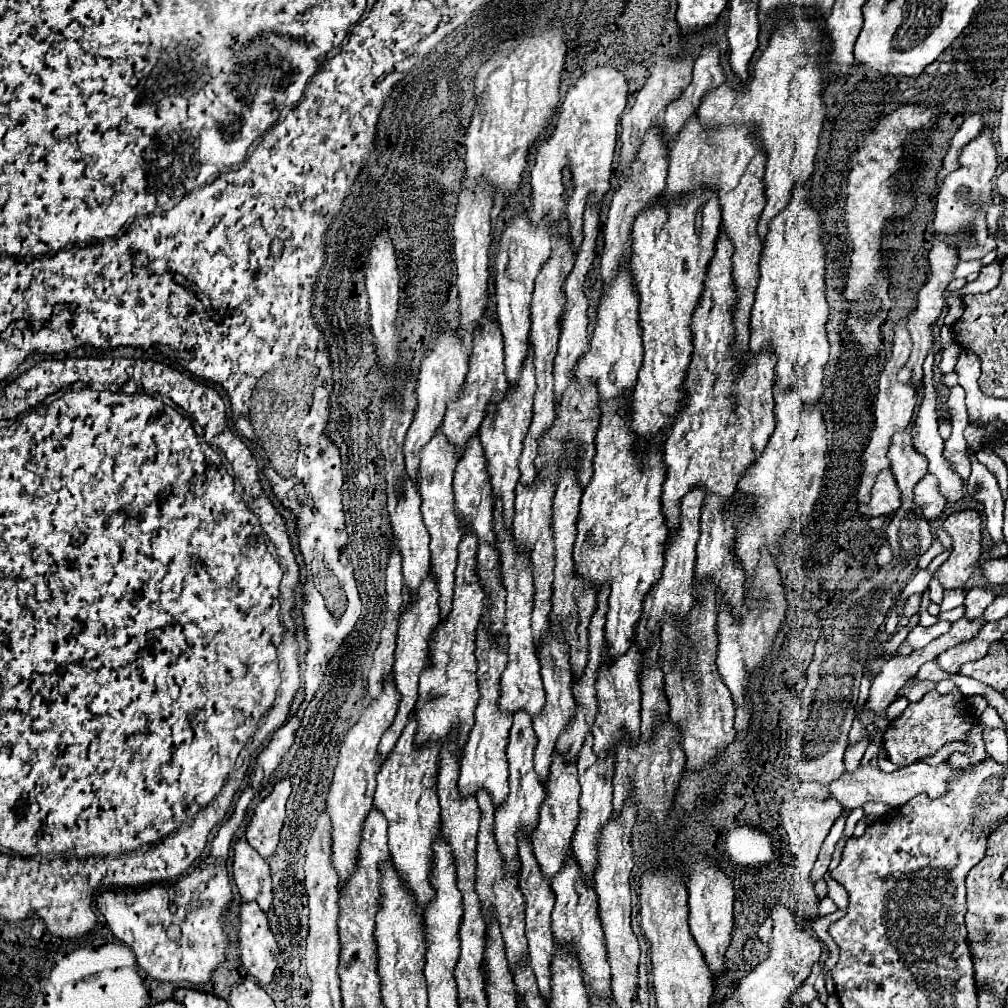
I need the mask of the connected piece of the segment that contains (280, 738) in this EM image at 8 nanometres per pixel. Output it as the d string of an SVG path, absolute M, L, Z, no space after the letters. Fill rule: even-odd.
M307 580L307 584L303 586L303 592L305 592L305 604L303 604L303 616L305 616L305 626L307 626L307 640L309 640L309 652L305 656L305 662L307 662L307 670L303 674L303 680L305 680L305 699L301 703L297 713L290 717L279 732L273 734L273 740L271 742L283 742L283 756L289 752L293 740L295 740L295 732L299 730L299 722L301 722L306 707L309 702L316 696L319 686L321 686L321 680L323 680L323 674L329 666L329 660L335 656L335 652L339 648L343 648L351 636L351 632L355 630L357 626L357 620L361 616L361 598L355 590L347 590L347 606L345 606L345 614L335 618L327 606L325 606L325 598L321 596L321 592L313 586L311 580ZM353 592L353 594L351 594Z

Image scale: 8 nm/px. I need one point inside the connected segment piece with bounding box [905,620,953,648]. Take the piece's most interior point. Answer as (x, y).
(920, 636)

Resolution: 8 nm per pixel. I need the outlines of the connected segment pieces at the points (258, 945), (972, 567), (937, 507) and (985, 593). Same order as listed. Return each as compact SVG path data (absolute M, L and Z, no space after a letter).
M253 902L241 904L239 948L241 962L259 984L269 984L277 968L277 942L269 928L267 916Z
M961 510L945 518L943 528L953 538L953 552L935 570L935 578L945 586L945 590L963 588L979 568L983 552L981 524L983 520L979 510Z
M931 474L925 476L925 480L921 480L921 484L917 484L917 492L915 492L915 502L921 506L923 516L935 524L941 522L943 510L945 510L945 500L937 490L937 480L933 480Z
M975 586L967 592L965 598L965 606L967 606L967 614L965 618L977 618L983 614L983 610L995 600L995 590L991 586Z

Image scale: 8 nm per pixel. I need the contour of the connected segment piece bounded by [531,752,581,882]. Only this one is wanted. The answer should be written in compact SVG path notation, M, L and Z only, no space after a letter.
M555 752L551 774L547 778L547 796L541 804L541 816L539 816L537 832L533 832L533 840L531 840L535 858L541 866L541 872L543 872L547 882L551 882L555 878L555 874L567 864L565 858L569 854L573 854L571 840L573 840L575 828L579 824L579 812L581 812L581 808L579 808L577 768L571 768L571 764L567 764L563 760L563 756L559 756L559 752Z

